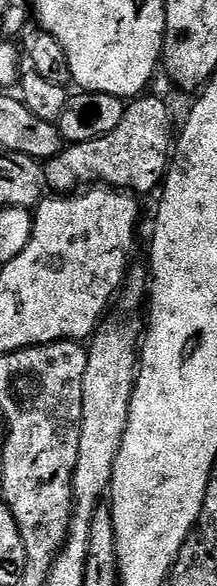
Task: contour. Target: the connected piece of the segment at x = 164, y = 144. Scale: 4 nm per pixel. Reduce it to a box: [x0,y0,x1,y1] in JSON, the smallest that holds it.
[45,95,176,194]

